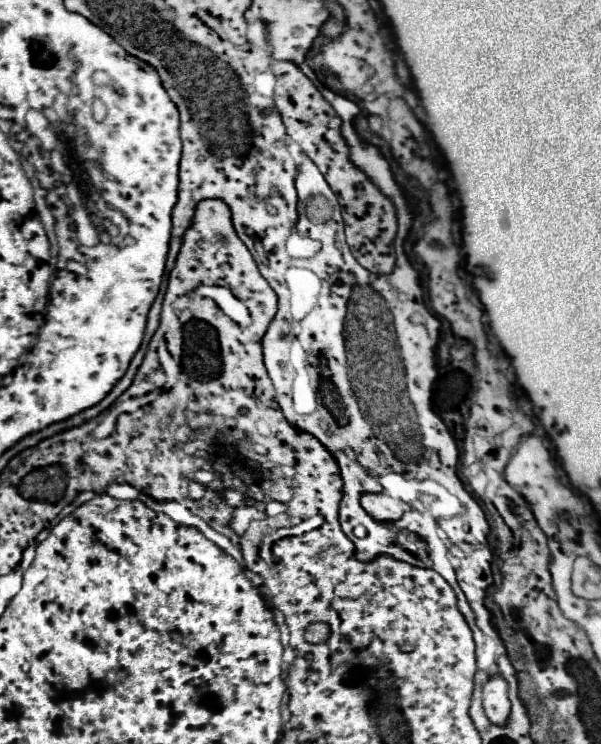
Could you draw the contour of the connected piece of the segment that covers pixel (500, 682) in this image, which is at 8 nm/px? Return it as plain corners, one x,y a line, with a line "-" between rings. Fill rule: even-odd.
494,675
486,681
484,691
482,691
482,703
484,703
486,717
494,725
504,727
508,723
506,709
512,711
512,703
508,699
508,683
502,675

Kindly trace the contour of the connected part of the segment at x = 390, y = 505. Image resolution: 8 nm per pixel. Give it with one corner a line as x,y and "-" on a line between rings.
364,493
360,499
360,503
363,509
374,519
382,519
382,521
394,521
394,519
400,519
404,509
402,505
384,495
384,493

